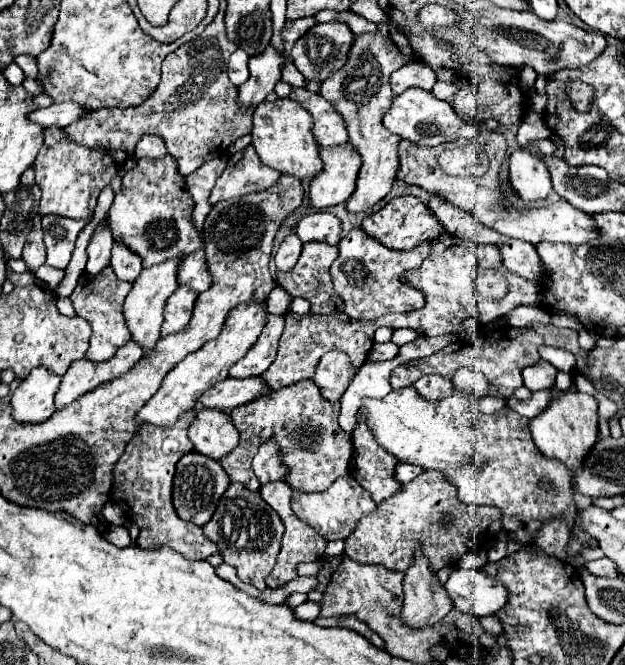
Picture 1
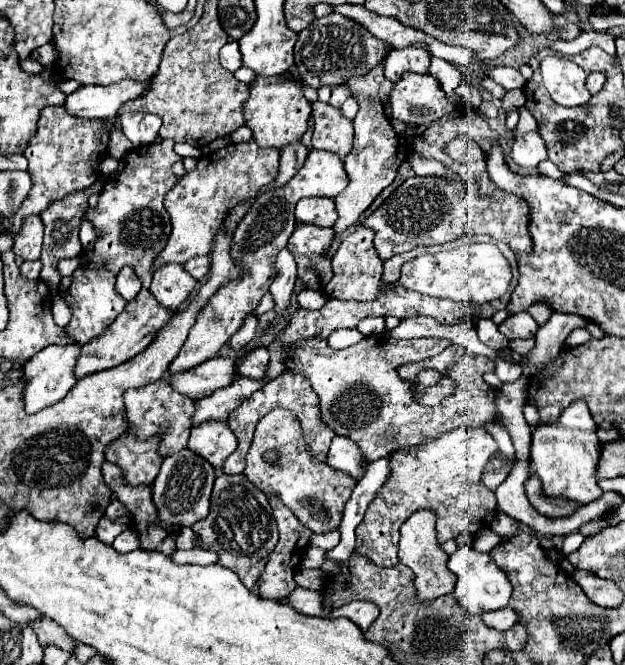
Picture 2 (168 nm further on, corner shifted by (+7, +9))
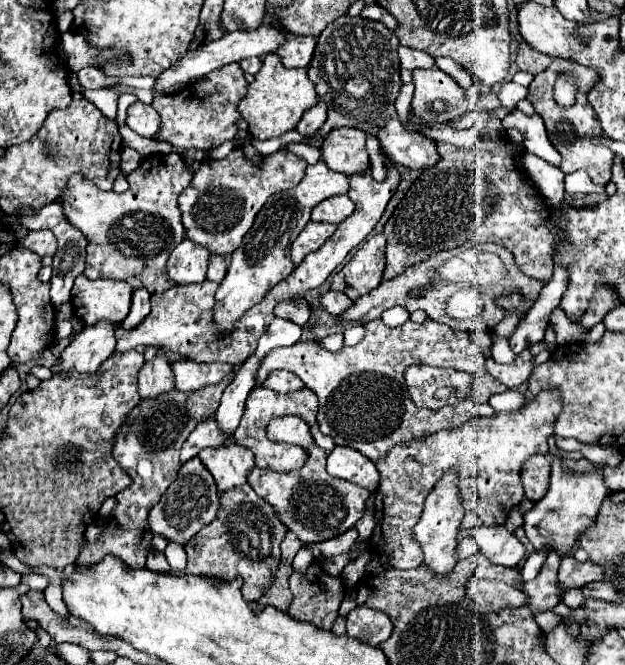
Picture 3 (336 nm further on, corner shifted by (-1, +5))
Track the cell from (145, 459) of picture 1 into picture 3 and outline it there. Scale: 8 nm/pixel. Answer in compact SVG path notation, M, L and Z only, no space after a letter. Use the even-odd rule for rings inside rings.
M156 355L152 361L146 361L138 373L138 395L140 399L154 399L162 393L174 391L174 373L168 365L168 359L164 355Z

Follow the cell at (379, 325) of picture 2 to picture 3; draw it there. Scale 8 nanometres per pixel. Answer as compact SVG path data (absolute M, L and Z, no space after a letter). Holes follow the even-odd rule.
M354 325L344 331L344 345L356 345L364 339L364 325Z

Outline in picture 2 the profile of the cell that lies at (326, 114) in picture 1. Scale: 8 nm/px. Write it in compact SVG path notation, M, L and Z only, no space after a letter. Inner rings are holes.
M316 101L312 103L314 115L314 133L312 133L312 147L324 149L330 153L340 155L344 159L352 151L354 127L340 109L330 107L328 103Z

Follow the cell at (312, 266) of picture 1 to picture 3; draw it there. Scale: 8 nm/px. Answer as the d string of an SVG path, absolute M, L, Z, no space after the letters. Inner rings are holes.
M308 221L308 225L302 229L302 233L296 237L296 241L292 243L292 249L290 249L294 267L298 267L308 253L318 251L332 237L334 231L336 231L336 225L332 225L332 223Z

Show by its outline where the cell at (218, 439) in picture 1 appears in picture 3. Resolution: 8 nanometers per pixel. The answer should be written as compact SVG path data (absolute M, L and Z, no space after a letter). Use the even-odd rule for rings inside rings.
M234 441L220 447L206 447L200 451L198 457L214 475L220 493L246 483L246 475L250 467L254 467L252 451Z

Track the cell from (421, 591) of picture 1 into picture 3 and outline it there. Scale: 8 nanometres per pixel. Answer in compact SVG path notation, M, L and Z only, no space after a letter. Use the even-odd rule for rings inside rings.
M446 473L442 481L434 487L434 491L428 495L424 503L424 513L420 521L414 527L414 541L422 547L424 553L424 565L436 575L436 577L448 577L454 569L456 561L456 535L462 521L462 505L458 499L458 487L454 487L454 473Z

